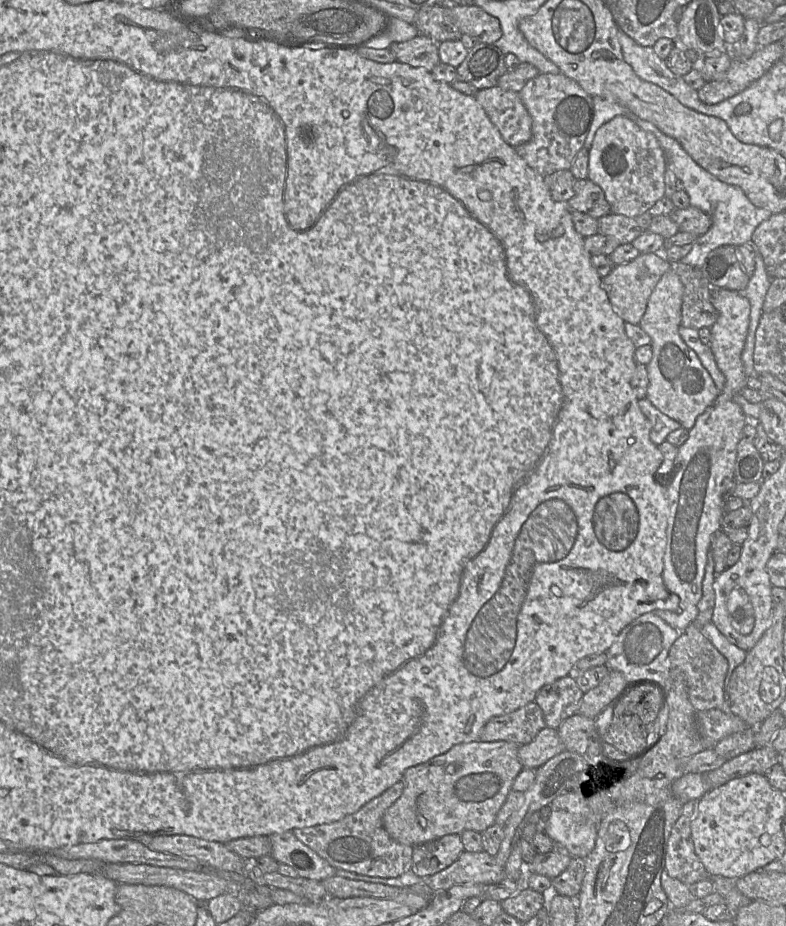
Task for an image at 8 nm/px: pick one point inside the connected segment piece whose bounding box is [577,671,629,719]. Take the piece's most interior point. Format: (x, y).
(614, 684)

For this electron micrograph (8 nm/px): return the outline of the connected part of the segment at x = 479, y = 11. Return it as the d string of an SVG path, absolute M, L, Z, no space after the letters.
M477 5L450 6L454 23L461 34L466 34L477 43L494 44L502 36L500 22Z

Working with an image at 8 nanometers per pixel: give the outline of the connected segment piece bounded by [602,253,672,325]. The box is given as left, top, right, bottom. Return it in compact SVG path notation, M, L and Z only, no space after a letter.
M662 253L640 254L629 262L615 265L611 272L602 278L602 286L611 305L624 322L640 324L651 293L663 274L671 268L672 263Z

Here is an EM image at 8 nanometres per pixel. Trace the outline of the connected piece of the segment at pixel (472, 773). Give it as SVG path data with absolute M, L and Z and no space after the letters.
M480 740L453 746L444 754L408 768L403 775L404 790L387 809L383 826L390 837L416 846L465 830L482 833L495 824L514 780L523 770L514 743Z

